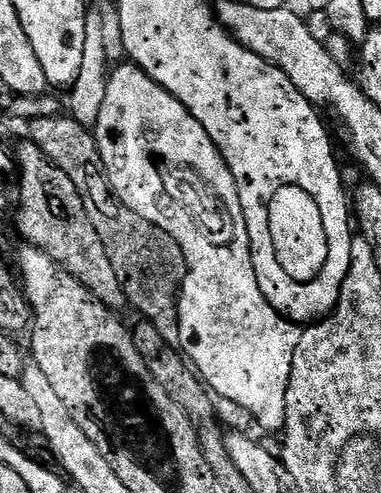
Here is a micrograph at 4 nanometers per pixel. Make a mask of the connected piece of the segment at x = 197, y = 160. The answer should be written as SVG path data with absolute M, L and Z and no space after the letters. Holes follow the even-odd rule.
M124 61L119 65L113 66L107 80L106 97L102 100L102 113L98 113L98 121L94 128L94 134L96 136L97 149L100 150L102 161L105 162L109 185L111 185L112 191L117 198L130 209L134 209L134 213L138 213L138 217L146 217L146 221L158 225L158 229L166 229L166 233L170 233L170 237L174 237L174 241L178 241L178 245L188 256L190 277L184 280L184 290L181 291L178 300L180 308L179 346L182 348L183 354L194 368L197 376L203 380L213 394L216 394L218 397L220 395L222 398L250 413L260 428L266 431L276 431L276 433L281 432L285 423L286 389L289 387L290 370L293 368L294 353L298 349L298 341L300 340L302 331L297 324L291 323L289 319L284 318L283 315L279 315L273 309L270 301L266 301L266 297L258 285L258 277L254 273L252 246L250 245L248 230L246 229L246 217L242 213L242 205L240 204L234 177L230 173L230 169L226 165L222 153L218 153L214 141L210 141L206 129L202 129L202 125L198 125L198 121L194 121L194 117L188 112L186 105L182 105L182 101L178 101L173 95L166 93L166 89L162 89L162 85L155 83L135 63ZM188 195L204 195L204 207L191 207L192 199Z

